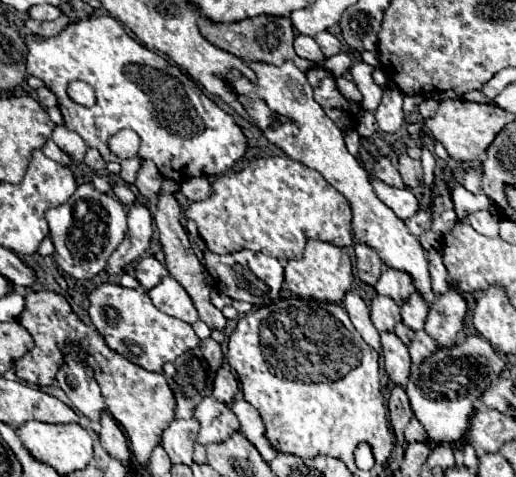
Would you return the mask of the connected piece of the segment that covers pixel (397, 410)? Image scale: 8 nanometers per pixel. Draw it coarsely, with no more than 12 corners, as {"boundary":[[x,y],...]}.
{"boundary":[[393,387],[389,407],[397,445],[405,443],[403,429],[413,417],[403,387]]}

